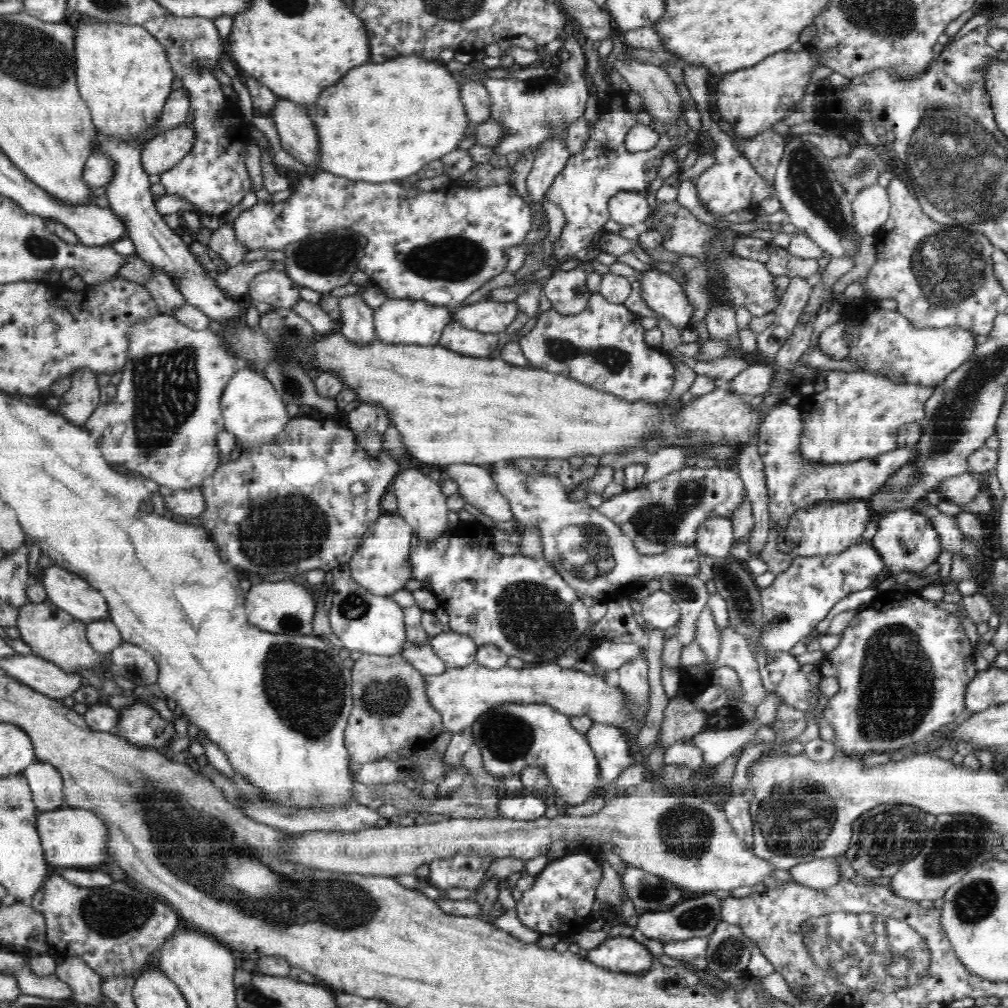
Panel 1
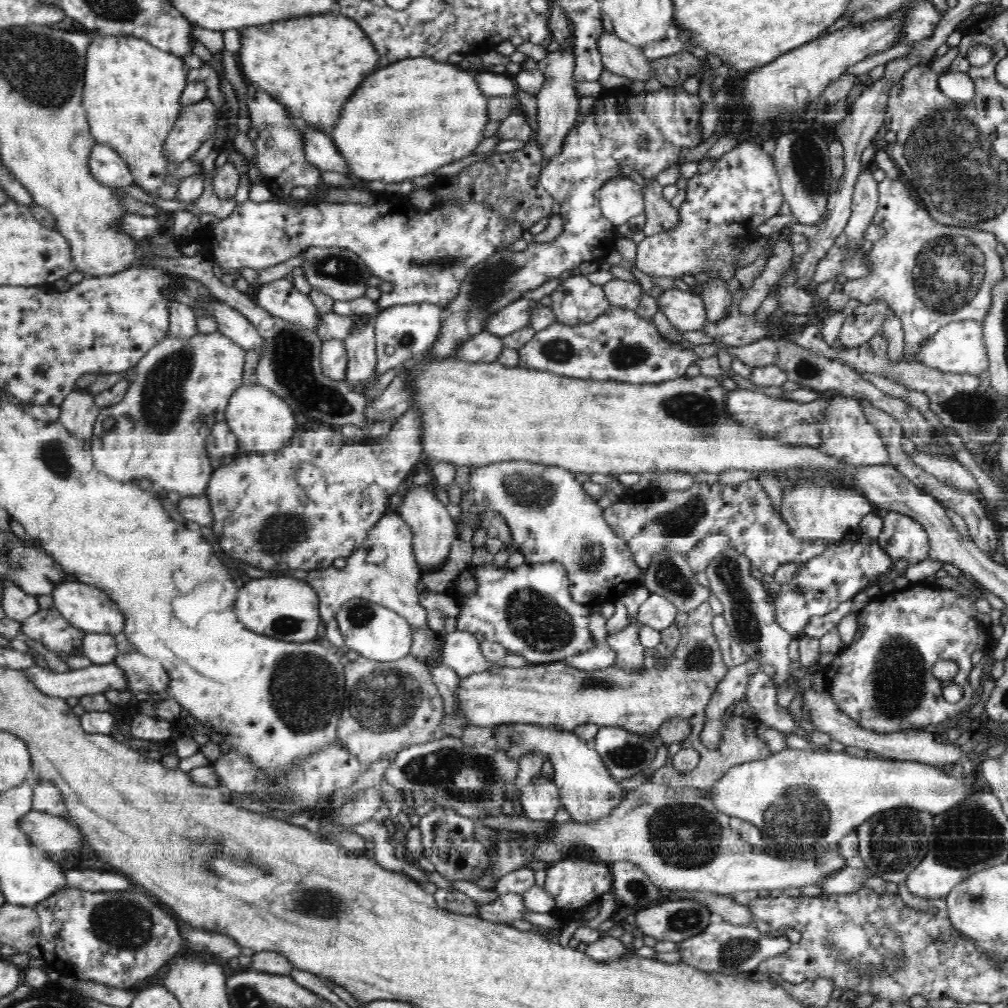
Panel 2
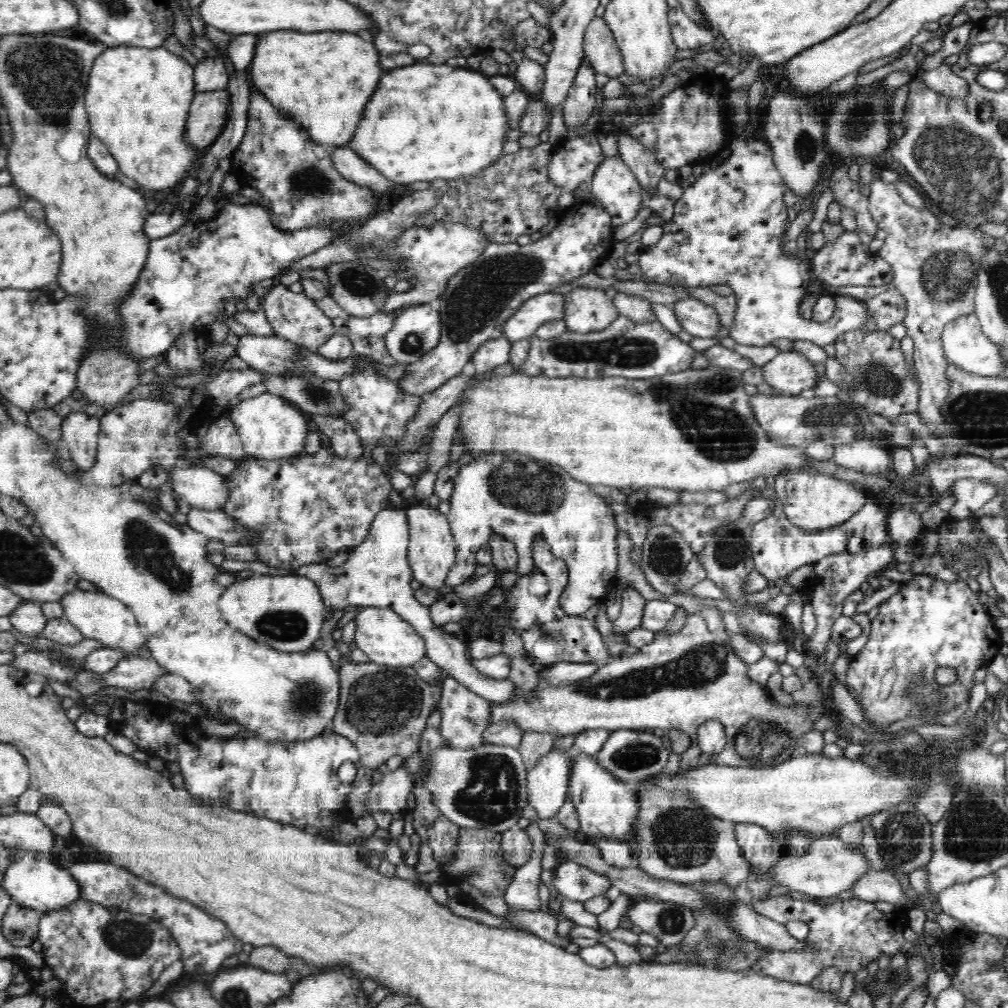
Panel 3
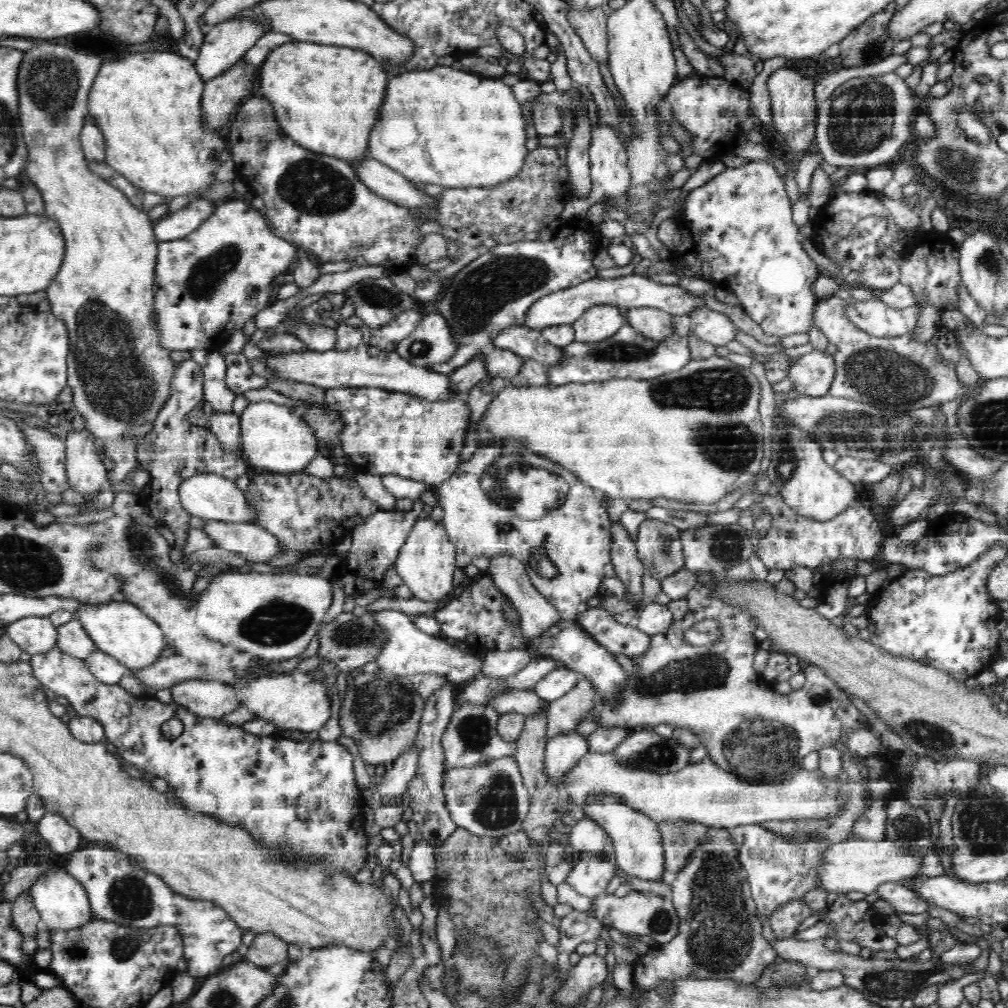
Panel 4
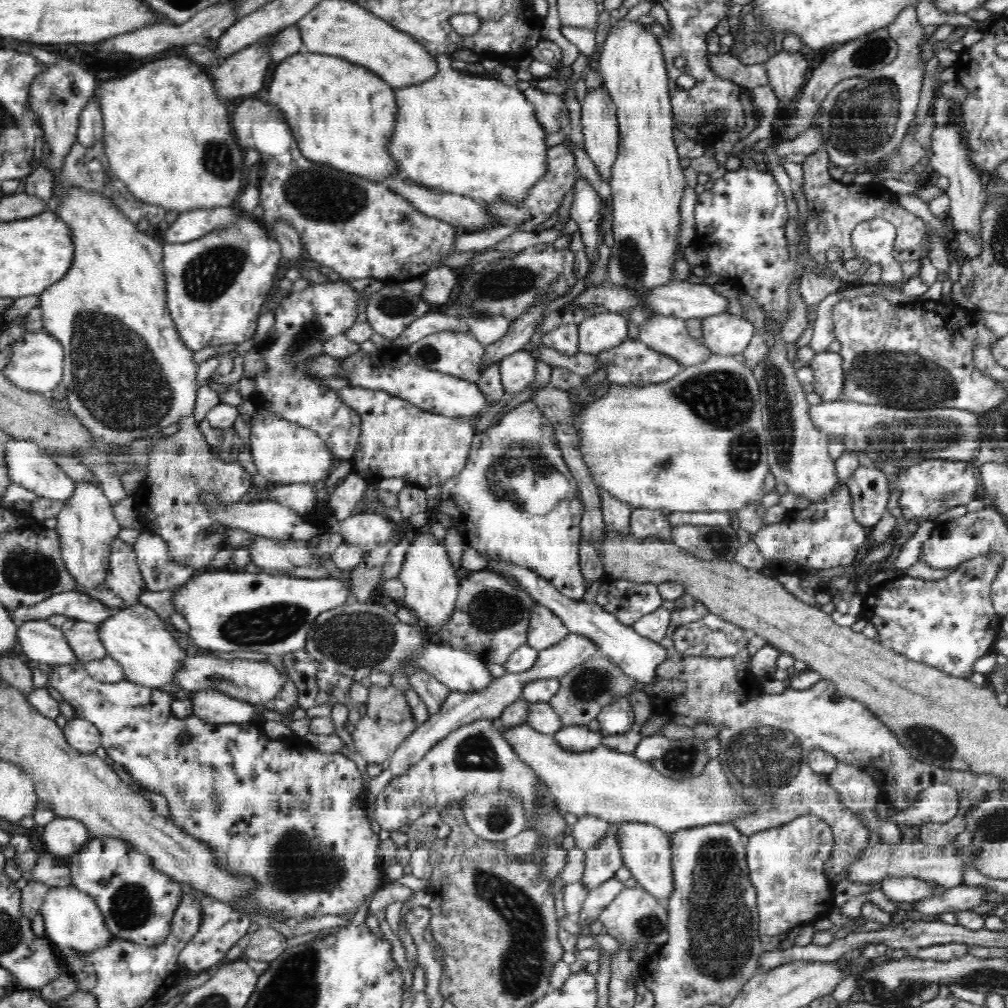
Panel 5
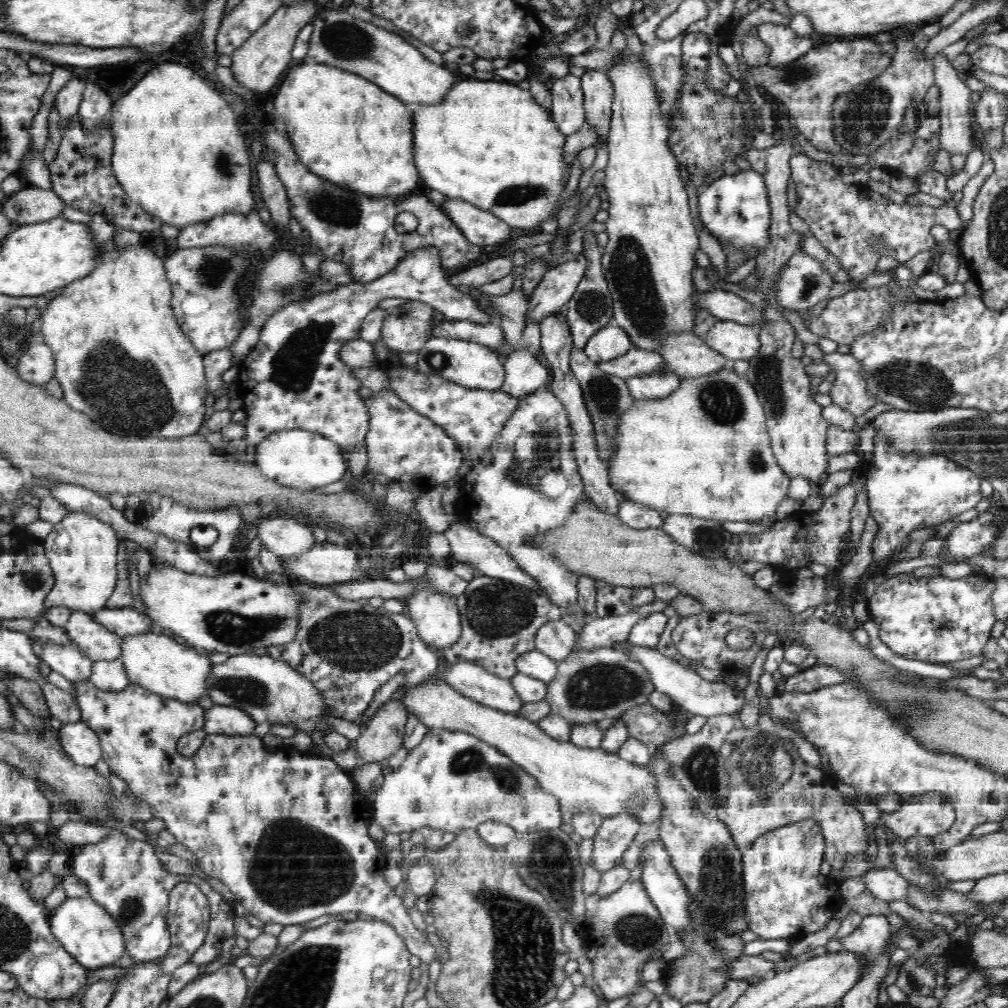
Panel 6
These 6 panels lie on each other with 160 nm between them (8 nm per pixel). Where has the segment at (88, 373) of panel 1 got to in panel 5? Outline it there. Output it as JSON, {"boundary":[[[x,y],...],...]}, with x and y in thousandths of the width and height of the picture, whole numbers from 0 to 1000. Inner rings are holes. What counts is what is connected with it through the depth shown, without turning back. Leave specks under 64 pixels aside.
{"boundary":[[[74,480],[71,492],[63,500],[56,513],[56,525],[62,531],[62,551],[67,566],[75,572],[80,585],[91,585],[103,577],[106,568],[106,549],[109,538],[117,532],[119,521],[111,506],[111,500],[101,484],[89,480]]]}

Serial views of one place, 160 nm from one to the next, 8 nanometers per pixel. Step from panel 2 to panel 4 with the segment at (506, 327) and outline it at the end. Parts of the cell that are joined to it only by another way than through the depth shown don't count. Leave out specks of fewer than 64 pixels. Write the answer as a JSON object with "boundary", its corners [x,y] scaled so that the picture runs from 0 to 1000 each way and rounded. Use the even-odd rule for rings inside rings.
{"boundary":[[[626,271],[611,276],[586,276],[571,285],[563,286],[548,292],[538,294],[524,308],[524,313],[519,322],[529,328],[538,328],[546,323],[568,321],[574,317],[585,303],[611,303],[613,306],[649,306],[654,307],[666,313],[681,313],[688,310],[690,303],[698,303],[699,299],[690,292],[672,283],[655,282],[647,277]]]}

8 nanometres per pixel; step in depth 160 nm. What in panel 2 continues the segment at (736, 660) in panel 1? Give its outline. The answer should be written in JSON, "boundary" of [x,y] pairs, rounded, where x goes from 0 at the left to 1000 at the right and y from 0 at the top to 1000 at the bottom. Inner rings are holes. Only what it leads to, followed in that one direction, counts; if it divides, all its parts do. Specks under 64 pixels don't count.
{"boundary":[[[756,665],[748,667],[742,675],[739,693],[748,703],[753,714],[778,728],[792,728],[792,716],[782,707],[782,701],[772,699],[771,681]]]}

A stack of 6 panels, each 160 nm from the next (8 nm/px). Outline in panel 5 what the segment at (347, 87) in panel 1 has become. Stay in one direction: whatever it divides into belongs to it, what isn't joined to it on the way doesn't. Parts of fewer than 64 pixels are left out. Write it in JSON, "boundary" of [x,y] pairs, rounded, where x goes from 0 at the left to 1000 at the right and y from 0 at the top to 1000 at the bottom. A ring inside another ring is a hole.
{"boundary":[[[444,53],[435,54],[435,71],[421,80],[392,88],[394,111],[390,131],[382,149],[393,167],[407,181],[420,186],[438,187],[468,196],[478,202],[503,198],[516,202],[524,196],[528,185],[542,173],[542,151],[545,145],[539,128],[531,114],[529,104],[512,84],[506,85],[480,74],[458,74],[446,64],[449,58]]]}

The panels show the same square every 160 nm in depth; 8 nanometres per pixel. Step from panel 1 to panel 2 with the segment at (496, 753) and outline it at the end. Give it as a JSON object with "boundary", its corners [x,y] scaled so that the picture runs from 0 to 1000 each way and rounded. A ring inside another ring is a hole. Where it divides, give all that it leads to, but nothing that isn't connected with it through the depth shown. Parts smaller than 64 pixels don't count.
{"boundary":[[[536,717],[490,719],[487,723],[487,739],[496,743],[503,752],[514,756],[524,748],[536,748],[547,754],[550,763],[549,776],[556,788],[557,798],[565,807],[569,814],[589,815],[613,800],[621,785],[613,775],[607,773],[599,755],[595,752],[588,738],[565,723],[540,721]]]}

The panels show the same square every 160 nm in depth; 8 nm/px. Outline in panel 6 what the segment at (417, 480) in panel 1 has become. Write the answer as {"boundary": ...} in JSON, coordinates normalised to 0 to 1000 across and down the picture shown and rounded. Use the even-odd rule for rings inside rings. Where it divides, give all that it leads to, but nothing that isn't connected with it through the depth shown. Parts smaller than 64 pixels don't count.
{"boundary":[[[415,587],[413,591],[405,590],[402,606],[413,618],[416,630],[423,639],[438,647],[439,643],[452,639],[457,629],[457,615],[453,592],[434,587]]]}

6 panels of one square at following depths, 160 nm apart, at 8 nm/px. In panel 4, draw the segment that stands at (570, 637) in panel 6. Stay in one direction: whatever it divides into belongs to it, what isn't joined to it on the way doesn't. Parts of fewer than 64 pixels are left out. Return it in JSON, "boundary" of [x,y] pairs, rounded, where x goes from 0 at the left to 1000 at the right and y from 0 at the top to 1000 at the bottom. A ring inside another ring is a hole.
{"boundary":[[[500,550],[500,552],[490,552],[481,569],[486,569],[488,574],[490,574],[492,583],[504,593],[504,596],[515,607],[516,626],[518,626],[518,631],[522,633],[523,639],[525,639],[525,635],[528,632],[541,627],[546,620],[559,615],[556,612],[556,608],[552,606],[552,602],[548,601],[529,581],[521,562],[512,553],[504,552],[503,550]]]}

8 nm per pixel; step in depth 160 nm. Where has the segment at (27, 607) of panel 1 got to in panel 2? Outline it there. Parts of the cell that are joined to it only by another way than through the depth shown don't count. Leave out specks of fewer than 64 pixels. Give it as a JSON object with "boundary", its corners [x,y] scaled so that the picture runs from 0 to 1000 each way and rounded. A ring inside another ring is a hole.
{"boundary":[[[55,602],[39,603],[21,620],[21,628],[42,637],[48,645],[54,647],[71,647],[73,643],[79,643],[85,629],[82,624],[69,619]]]}

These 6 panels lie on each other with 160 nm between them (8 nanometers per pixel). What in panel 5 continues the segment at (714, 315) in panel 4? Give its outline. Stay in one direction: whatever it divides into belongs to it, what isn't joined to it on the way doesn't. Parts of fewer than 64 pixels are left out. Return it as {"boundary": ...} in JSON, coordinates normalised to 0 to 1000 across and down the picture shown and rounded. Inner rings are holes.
{"boundary":[[[711,311],[695,317],[696,339],[707,351],[737,351],[750,328],[747,321],[726,312]]]}

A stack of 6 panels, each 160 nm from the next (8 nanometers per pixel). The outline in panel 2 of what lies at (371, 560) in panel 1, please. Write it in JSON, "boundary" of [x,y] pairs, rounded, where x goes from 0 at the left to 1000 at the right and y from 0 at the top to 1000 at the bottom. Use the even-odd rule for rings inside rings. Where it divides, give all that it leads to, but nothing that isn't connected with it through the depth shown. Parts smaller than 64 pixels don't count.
{"boundary":[[[384,508],[368,524],[360,542],[344,554],[341,563],[335,564],[329,560],[325,563],[308,565],[302,574],[315,590],[316,610],[322,620],[333,613],[333,607],[341,597],[349,595],[350,592],[359,592],[395,607],[408,621],[427,625],[424,605],[415,594],[414,580],[418,570],[418,564],[412,555],[408,524],[405,524],[403,517],[396,509]],[[373,540],[381,544],[383,554],[375,560],[369,560],[365,558],[365,552]]]}

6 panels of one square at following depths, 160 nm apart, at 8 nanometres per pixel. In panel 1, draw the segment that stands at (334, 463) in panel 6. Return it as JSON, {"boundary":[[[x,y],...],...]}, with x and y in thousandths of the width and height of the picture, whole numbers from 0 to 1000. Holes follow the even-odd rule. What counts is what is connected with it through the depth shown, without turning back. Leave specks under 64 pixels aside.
{"boundary":[[[246,365],[236,367],[228,375],[220,387],[218,403],[222,416],[221,425],[233,431],[235,439],[241,446],[270,439],[289,416],[270,379],[260,370],[254,370]]]}

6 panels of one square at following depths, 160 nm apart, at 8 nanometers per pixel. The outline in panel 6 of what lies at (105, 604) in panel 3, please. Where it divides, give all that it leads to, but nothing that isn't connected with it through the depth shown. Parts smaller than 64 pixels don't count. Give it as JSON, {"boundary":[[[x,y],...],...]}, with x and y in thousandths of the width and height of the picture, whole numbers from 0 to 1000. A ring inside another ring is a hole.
{"boundary":[[[150,626],[125,628],[118,633],[120,655],[129,678],[146,683],[160,690],[182,695],[183,698],[196,698],[198,692],[206,690],[203,673],[206,672],[210,656],[206,649],[195,643],[186,641],[176,632],[157,630]]]}

